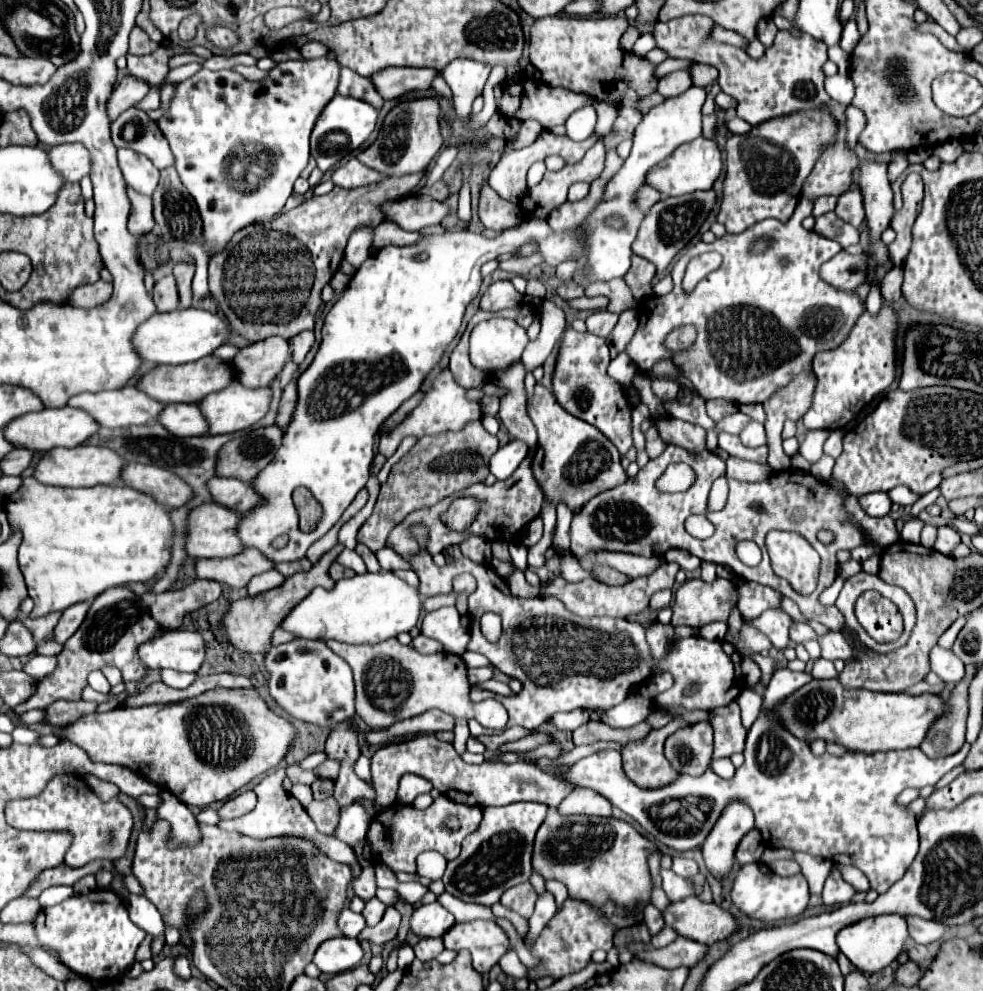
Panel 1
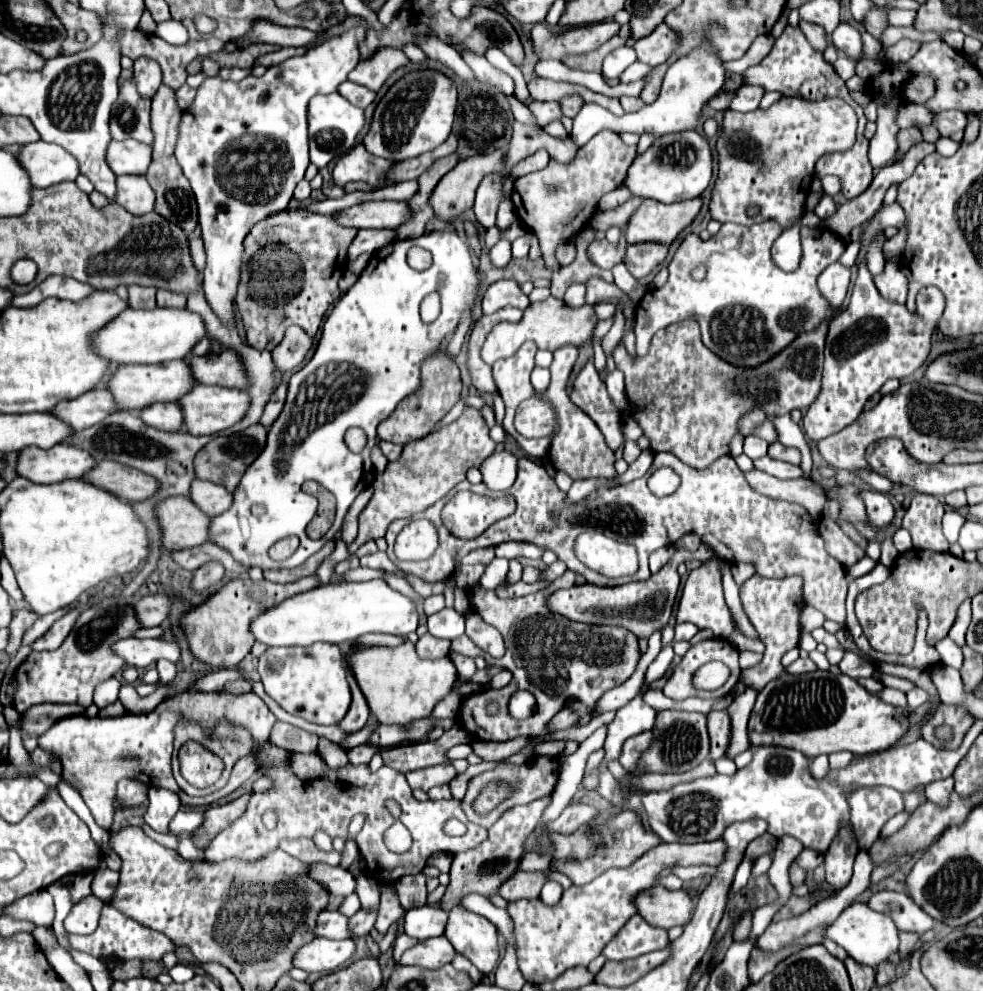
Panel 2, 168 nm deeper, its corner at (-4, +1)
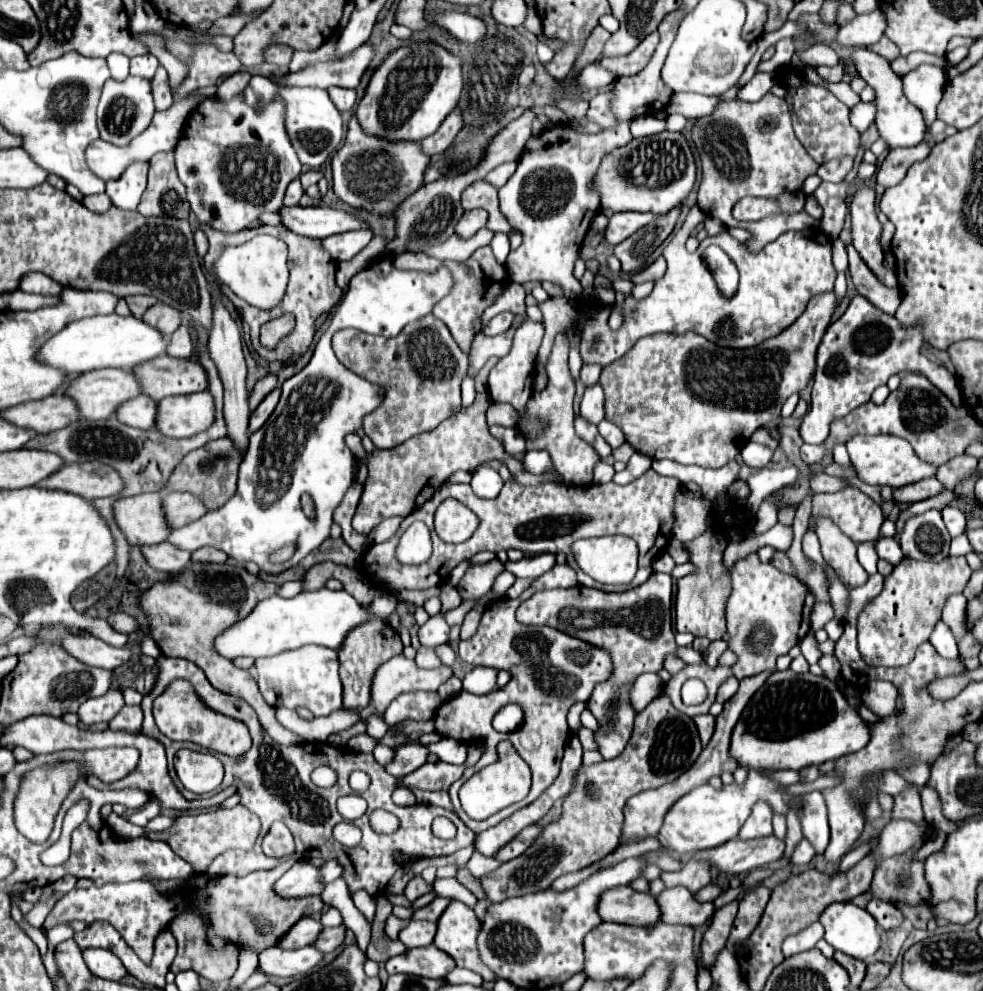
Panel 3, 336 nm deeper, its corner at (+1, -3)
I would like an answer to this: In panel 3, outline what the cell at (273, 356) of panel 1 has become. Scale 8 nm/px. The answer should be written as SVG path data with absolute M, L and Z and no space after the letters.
M162 356L154 358L154 362L146 362L146 366L136 366L134 374L142 378L146 396L156 402L166 396L208 390L208 374L196 360Z

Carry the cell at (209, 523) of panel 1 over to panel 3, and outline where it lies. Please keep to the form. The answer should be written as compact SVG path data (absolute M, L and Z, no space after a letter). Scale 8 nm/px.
M140 494L138 498L120 498L114 504L120 530L134 546L160 544L172 534L166 520L160 494Z

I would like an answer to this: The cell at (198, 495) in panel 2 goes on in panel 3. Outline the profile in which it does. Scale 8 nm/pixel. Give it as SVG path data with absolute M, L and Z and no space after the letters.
M168 492L162 502L166 506L166 518L170 518L170 526L174 528L186 526L208 512L206 504L190 492Z

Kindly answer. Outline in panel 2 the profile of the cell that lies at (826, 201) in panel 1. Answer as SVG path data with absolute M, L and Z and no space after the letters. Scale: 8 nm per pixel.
M823 176L823 178L821 178L821 184L823 184L823 190L825 190L829 196L835 196L835 194L841 190L841 182L839 182L839 178L835 178L835 176Z

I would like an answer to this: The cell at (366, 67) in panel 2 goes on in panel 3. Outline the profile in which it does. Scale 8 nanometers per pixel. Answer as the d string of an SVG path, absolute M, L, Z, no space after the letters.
M364 44L354 52L354 58L346 58L346 62L334 62L334 66L304 68L300 72L292 72L292 74L280 78L280 82L288 84L288 86L358 88L364 72L368 70L368 66L374 58L374 54L376 54L374 48Z

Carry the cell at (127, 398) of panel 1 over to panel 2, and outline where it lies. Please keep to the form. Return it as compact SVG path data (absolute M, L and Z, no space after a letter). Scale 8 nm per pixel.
M97 388L87 394L81 394L79 398L59 402L59 406L51 410L51 414L63 418L75 432L105 420L113 412L117 412L117 406L113 396L105 388Z

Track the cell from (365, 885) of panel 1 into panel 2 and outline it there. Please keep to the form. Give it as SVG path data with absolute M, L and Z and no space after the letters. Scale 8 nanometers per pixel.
M313 862L309 864L309 872L315 882L321 882L321 886L327 886L327 892L331 896L349 896L355 892L355 878L349 870L343 870L341 866L329 866L325 862Z

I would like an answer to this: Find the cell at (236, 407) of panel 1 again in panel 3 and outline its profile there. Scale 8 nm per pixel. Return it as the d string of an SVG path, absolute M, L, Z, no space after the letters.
M206 392L168 396L158 402L156 430L170 438L190 438L214 424L214 398Z

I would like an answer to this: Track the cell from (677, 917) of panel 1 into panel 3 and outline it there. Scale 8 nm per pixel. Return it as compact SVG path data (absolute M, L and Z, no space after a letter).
M618 886L614 890L606 890L602 894L602 902L598 902L602 920L606 922L620 922L620 924L632 924L632 926L654 926L662 920L662 910L652 894L636 892L630 886Z

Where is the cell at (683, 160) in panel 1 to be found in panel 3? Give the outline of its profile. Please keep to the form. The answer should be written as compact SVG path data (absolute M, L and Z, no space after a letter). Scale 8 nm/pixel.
M660 132L648 138L634 138L630 146L624 146L622 150L614 150L614 154L608 154L602 160L596 178L598 192L602 192L602 208L610 208L614 212L636 210L636 212L666 214L672 208L680 208L684 204L694 184L696 184L696 162L682 132Z

